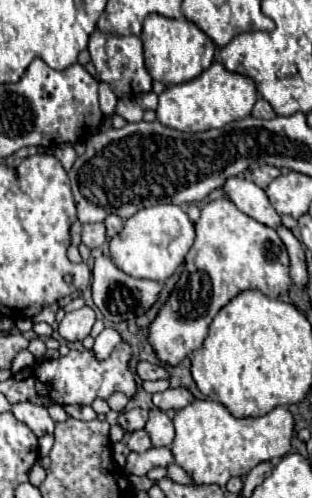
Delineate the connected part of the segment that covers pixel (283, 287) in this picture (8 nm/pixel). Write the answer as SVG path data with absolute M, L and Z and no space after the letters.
M218 198L218 200L208 202L202 208L202 216L194 224L194 228L196 228L196 240L194 240L194 246L190 248L190 252L186 254L184 274L178 280L176 288L172 290L170 300L162 306L160 314L148 328L148 340L154 346L158 358L172 366L178 364L192 350L200 348L214 316L234 296L238 296L244 290L254 288L254 290L260 290L262 294L266 294L268 298L278 298L280 294L288 292L288 288L292 284L290 274L288 274L288 254L286 254L286 248L282 246L280 236L274 230L270 230L268 226L262 226L248 214L240 212L230 198Z

